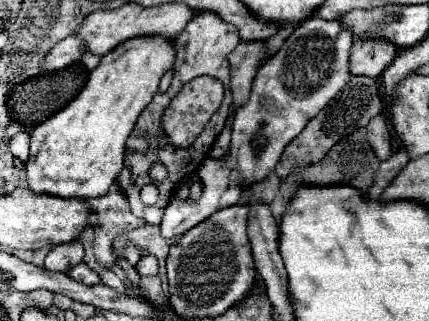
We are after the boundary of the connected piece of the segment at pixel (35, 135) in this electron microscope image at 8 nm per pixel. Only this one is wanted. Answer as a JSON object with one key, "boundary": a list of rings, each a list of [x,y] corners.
{"boundary":[[[156,34],[130,38],[104,54],[80,94],[30,132],[30,156],[26,162],[28,186],[38,194],[62,198],[106,194],[124,168],[126,140],[136,118],[158,92],[160,78],[174,66],[174,48],[174,40]]]}

